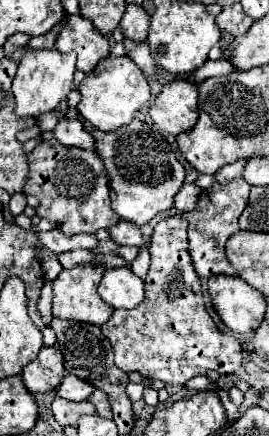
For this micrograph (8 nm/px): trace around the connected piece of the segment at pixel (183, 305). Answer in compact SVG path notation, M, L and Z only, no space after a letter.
M166 218L156 224L150 240L150 270L146 274L146 298L132 310L114 310L102 326L112 342L116 366L124 372L140 372L166 384L184 384L194 376L216 370L220 376L234 374L242 364L242 346L230 334L218 330L206 312L202 282L188 254L188 220Z

